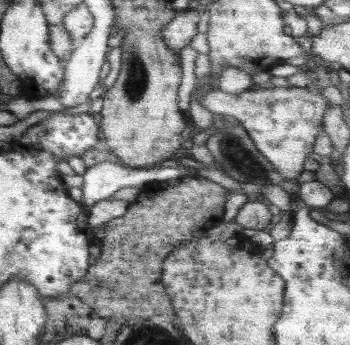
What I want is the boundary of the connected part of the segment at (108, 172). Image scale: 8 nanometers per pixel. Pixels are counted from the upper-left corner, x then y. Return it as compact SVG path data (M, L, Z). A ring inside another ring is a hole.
M109 160L87 167L82 176L86 202L81 206L87 212L94 206L97 199L108 199L120 188L135 186L143 189L145 184L157 181L199 180L184 168L161 166L129 168Z

